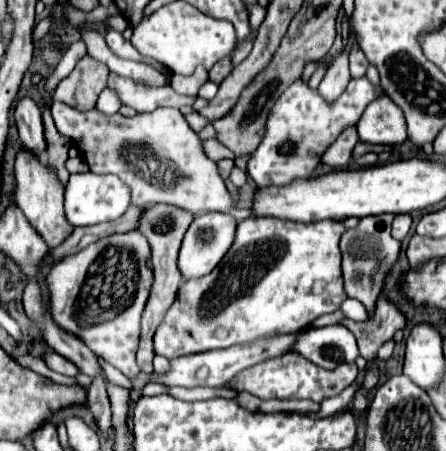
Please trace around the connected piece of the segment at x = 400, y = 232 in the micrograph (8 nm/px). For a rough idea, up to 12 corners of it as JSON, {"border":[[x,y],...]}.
{"border":[[397,215],[393,237],[403,241],[411,229],[411,215]]}

